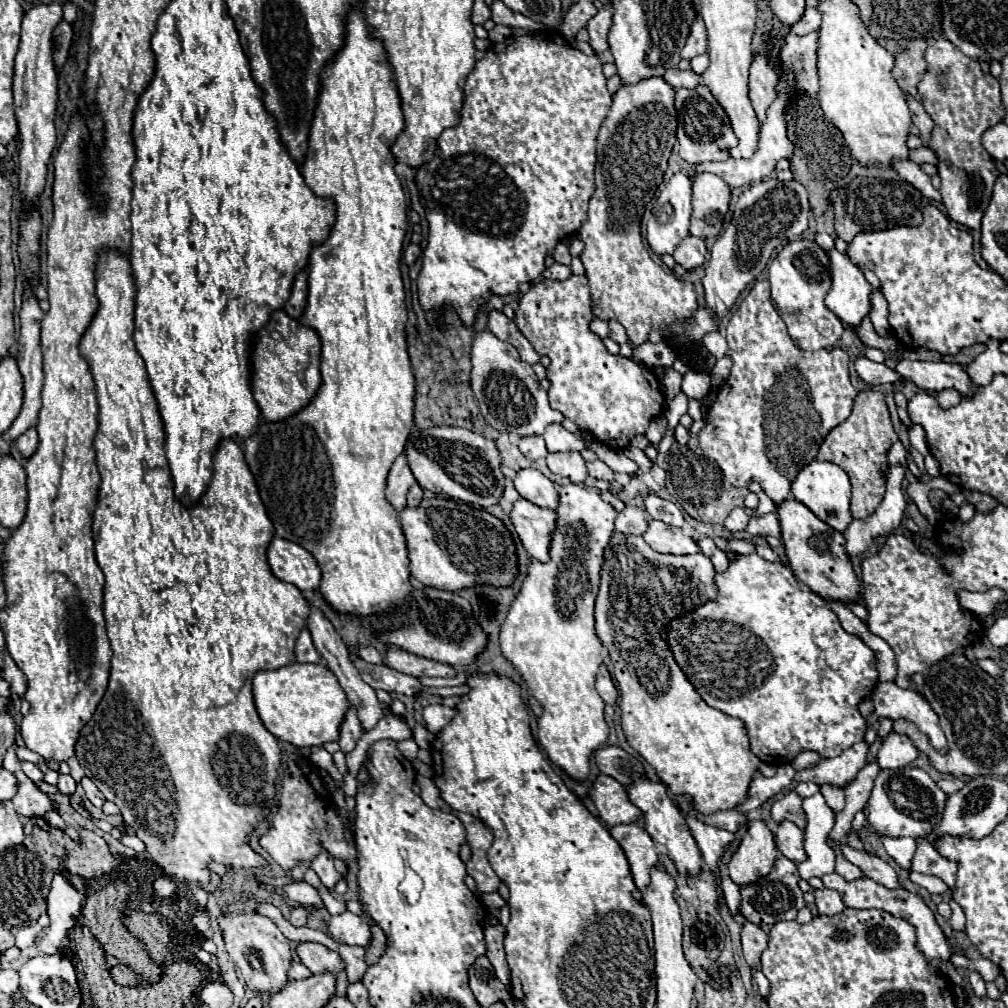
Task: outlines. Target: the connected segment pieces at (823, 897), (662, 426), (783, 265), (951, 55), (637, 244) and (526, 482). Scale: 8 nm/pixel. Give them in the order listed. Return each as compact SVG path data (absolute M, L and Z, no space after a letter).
M816 890L814 896L816 896L816 906L818 906L820 914L834 916L834 914L840 914L846 908L842 894L836 892L836 890Z
M658 416L658 418L654 418L654 420L650 422L650 428L648 428L648 432L646 432L646 438L648 438L652 444L658 444L658 442L662 440L664 432L666 432L666 418L664 418L664 416Z
M814 240L788 242L782 252L770 262L772 304L788 326L790 338L804 352L832 348L844 334L840 318L824 306L824 296L830 288L830 264L826 252Z
M946 38L932 42L924 52L924 60L928 62L928 70L918 84L918 94L924 110L934 120L934 128L926 146L938 158L936 166L942 178L942 204L954 222L964 224L970 230L980 230L982 216L990 204L994 184L1000 176L996 162L982 146L982 134L1004 118L1000 84L998 78L994 78L990 72L984 72L978 62L970 60Z
M662 78L622 84L598 132L596 192L590 198L588 220L578 234L586 244L580 260L590 280L594 312L602 320L618 320L626 328L632 346L646 342L650 330L666 334L668 322L692 316L698 308L694 286L656 266L640 236L642 212L662 182L674 142L674 88Z
M534 468L518 470L514 478L514 488L522 498L530 500L540 508L554 510L558 504L558 488L540 470Z

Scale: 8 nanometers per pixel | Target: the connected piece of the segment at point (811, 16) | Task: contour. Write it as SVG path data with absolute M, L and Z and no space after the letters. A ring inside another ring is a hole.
M808 4L804 16L792 26L792 32L796 36L806 36L808 32L816 32L818 28L820 28L820 12L816 12L812 4Z

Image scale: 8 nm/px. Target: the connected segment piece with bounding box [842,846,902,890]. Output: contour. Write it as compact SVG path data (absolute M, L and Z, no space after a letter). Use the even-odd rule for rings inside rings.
M844 846L842 848L842 854L848 862L856 864L868 878L872 878L874 882L878 882L880 886L886 886L888 890L896 890L896 888L902 888L900 880L898 880L898 874L894 872L894 868L890 864L886 864L884 860L876 858L876 856L870 856L866 852L860 852L860 850L854 850L850 846Z

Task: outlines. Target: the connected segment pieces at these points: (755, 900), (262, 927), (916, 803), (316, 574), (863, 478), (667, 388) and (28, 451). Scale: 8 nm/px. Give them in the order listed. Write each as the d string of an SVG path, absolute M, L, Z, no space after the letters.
M780 856L768 876L762 876L760 880L740 888L740 896L742 896L740 912L742 912L742 916L756 926L772 926L780 920L796 920L798 910L802 906L806 906L806 902L802 898L802 890L798 888L798 880L800 880L798 866L792 860Z
M226 912L218 918L222 938L228 954L236 962L246 980L248 988L254 992L276 992L288 980L286 970L290 968L290 946L288 938L278 930L278 926L258 912Z
M906 766L900 770L880 770L868 800L868 826L876 834L924 838L942 820L946 798L936 780L922 768Z
M274 536L274 540L268 546L268 564L270 564L272 574L276 578L294 584L302 592L304 590L316 590L320 586L320 566L316 562L316 558L296 542L290 542L290 540Z
M866 390L860 392L854 400L852 414L848 416L846 422L838 424L828 436L824 438L818 458L828 460L838 464L840 468L846 470L852 482L852 500L850 500L850 510L852 516L862 516L862 512L872 512L872 504L880 504L884 498L886 490L886 474L888 474L888 448L898 440L894 436L894 428L890 422L890 414L884 402L884 396L876 390Z
M668 368L666 376L662 378L662 388L664 388L664 394L666 394L666 400L668 400L668 402L680 392L682 380L684 380L684 376L682 376L680 372L676 372L674 368Z
M28 428L22 436L18 436L18 438L14 440L14 444L16 444L18 452L20 452L24 458L30 458L30 456L36 452L36 448L38 448L36 428Z

